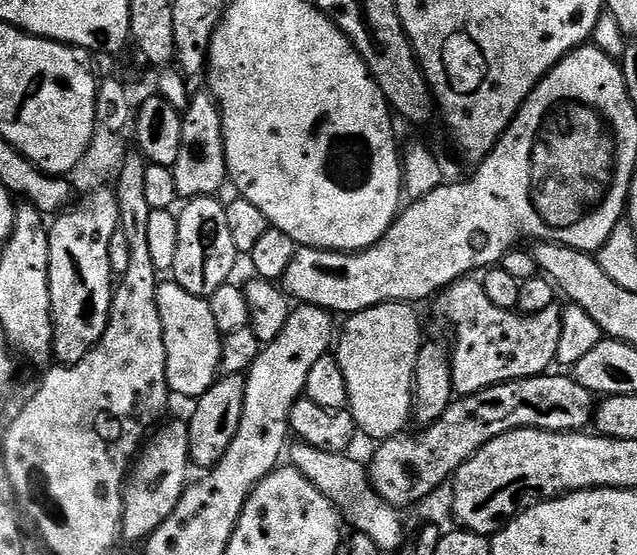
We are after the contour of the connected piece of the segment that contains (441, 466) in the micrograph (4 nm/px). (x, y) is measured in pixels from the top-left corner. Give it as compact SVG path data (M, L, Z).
M543 374L529 376L523 380L509 380L503 384L493 384L492 387L477 392L471 396L455 399L444 410L444 414L436 422L425 425L415 436L399 434L381 441L374 452L374 457L368 460L368 475L374 493L386 504L396 509L405 510L406 507L417 505L426 495L432 494L453 477L460 470L464 462L471 460L492 438L517 428L535 428L545 432L576 432L591 427L596 411L595 393L589 392L584 386L577 384L573 375L554 376Z

